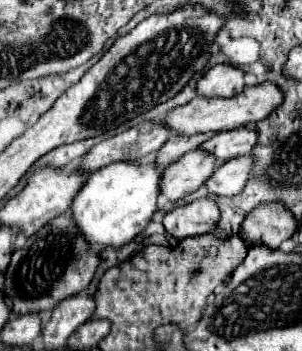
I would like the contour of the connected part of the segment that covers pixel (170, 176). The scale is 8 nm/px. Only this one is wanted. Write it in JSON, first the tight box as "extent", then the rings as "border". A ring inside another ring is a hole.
{"extent":[160,151,220,201],"border":[[[188,151],[180,161],[164,167],[160,179],[160,193],[168,201],[180,201],[182,197],[194,193],[220,163],[204,151]]]}

